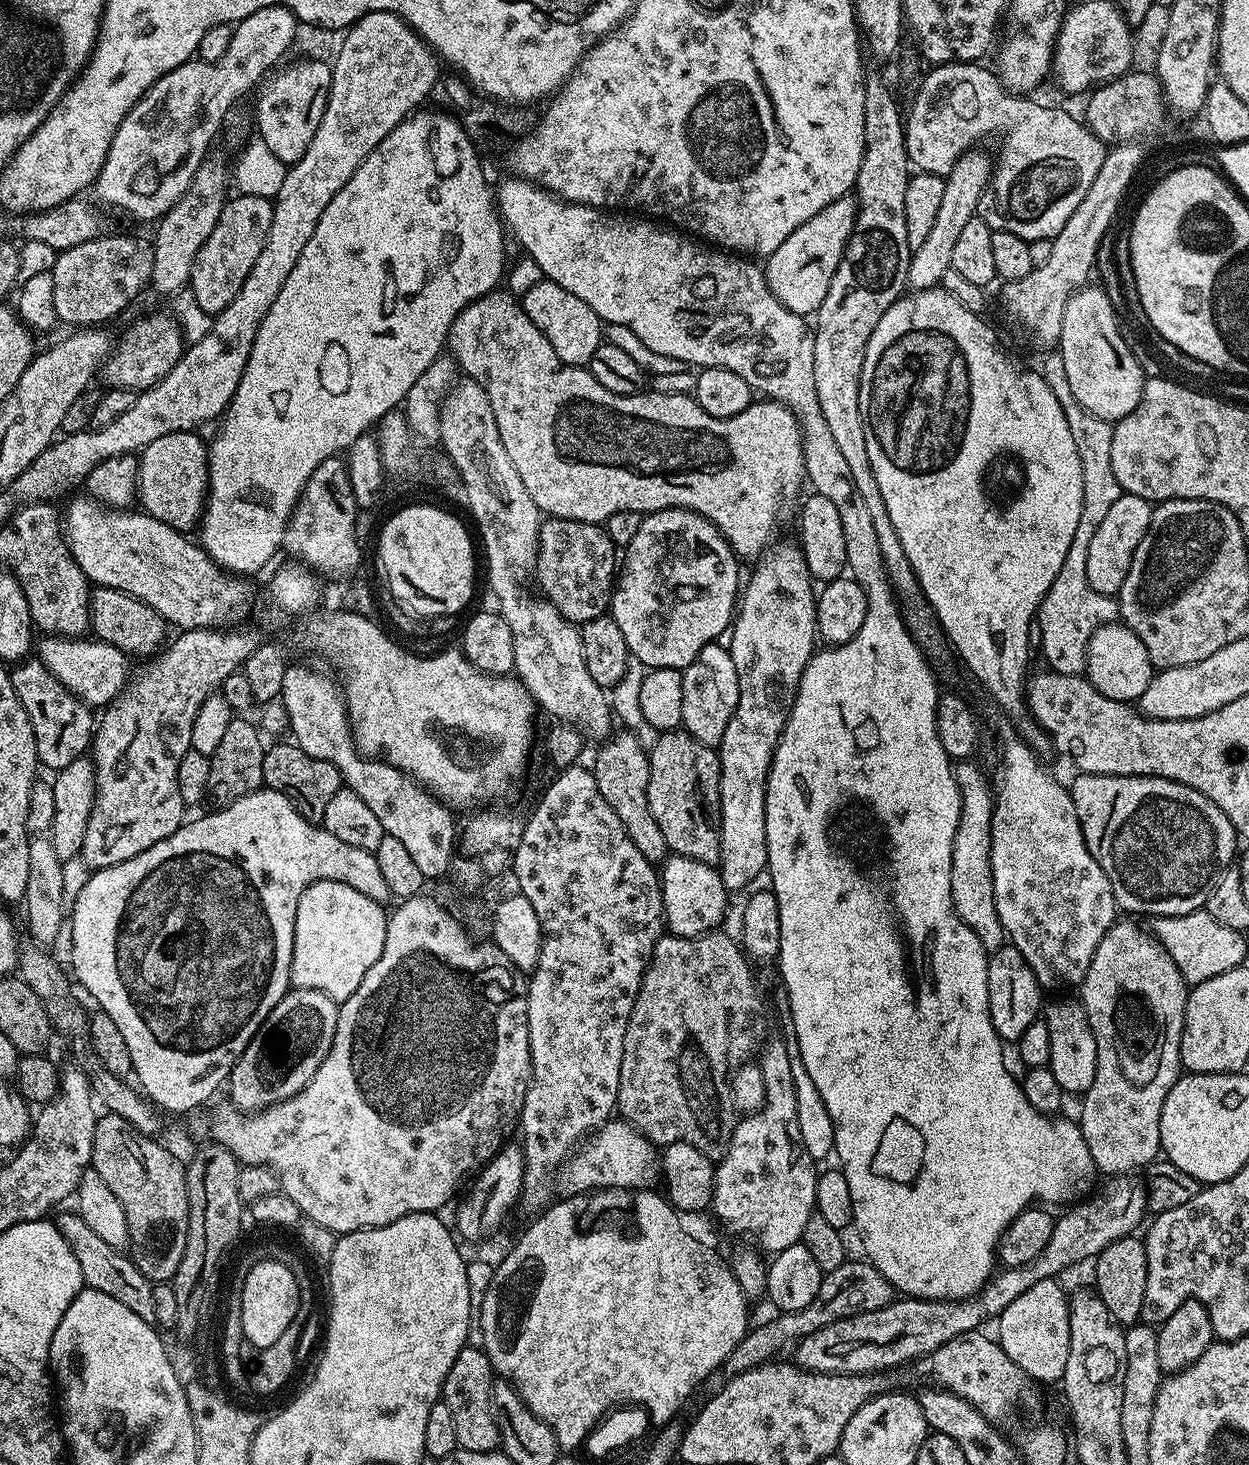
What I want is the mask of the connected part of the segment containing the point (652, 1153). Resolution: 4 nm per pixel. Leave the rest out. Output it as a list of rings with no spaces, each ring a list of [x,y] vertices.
[[[612,1118],[607,1124],[601,1124],[587,1137],[583,1147],[564,1161],[558,1172],[558,1188],[564,1191],[561,1193],[565,1197],[597,1189],[648,1190],[655,1185],[652,1184],[655,1180],[657,1183],[657,1145],[623,1118]]]

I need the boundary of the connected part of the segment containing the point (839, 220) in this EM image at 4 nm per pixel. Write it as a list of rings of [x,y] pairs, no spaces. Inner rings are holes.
[[[851,195],[830,202],[830,206],[814,214],[810,222],[802,222],[802,226],[798,226],[798,230],[794,230],[794,234],[774,250],[774,254],[767,256],[763,265],[764,277],[774,298],[778,298],[786,310],[808,318],[820,309],[856,225],[857,207]]]

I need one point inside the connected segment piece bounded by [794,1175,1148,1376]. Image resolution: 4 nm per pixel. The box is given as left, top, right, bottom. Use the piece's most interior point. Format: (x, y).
(905, 1330)

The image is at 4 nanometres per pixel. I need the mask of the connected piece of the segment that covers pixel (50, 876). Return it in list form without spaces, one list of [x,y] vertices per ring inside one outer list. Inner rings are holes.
[[[44,778],[37,779],[30,790],[30,810],[26,810],[26,838],[30,846],[30,882],[22,901],[28,907],[28,932],[40,946],[52,946],[66,928],[66,901],[63,896],[62,870],[64,861],[56,853],[54,839],[54,790]]]

